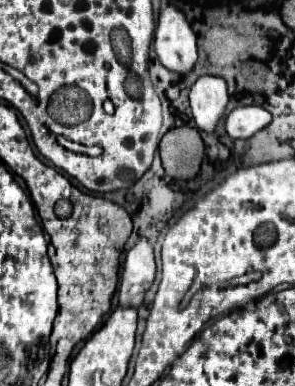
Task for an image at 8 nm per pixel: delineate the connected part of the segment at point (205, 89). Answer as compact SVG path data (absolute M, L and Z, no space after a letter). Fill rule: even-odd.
M201 76L189 88L189 102L197 128L203 132L213 132L225 112L227 100L227 82L221 76Z

